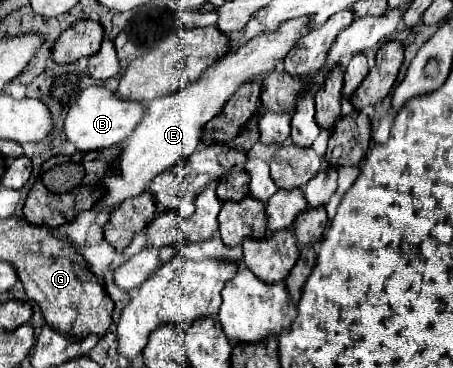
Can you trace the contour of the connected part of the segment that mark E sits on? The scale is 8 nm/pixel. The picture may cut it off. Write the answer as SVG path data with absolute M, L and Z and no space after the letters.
M300 16L296 20L282 22L274 32L262 32L250 38L246 44L216 60L212 66L204 70L204 74L178 92L170 96L160 96L148 102L146 116L138 124L138 128L122 142L124 152L118 158L118 172L108 172L102 178L102 186L106 188L106 196L98 202L98 208L114 210L126 198L134 198L144 192L144 186L160 172L172 168L182 158L196 152L200 146L200 132L208 120L218 116L224 110L228 98L246 82L254 82L264 74L272 72L278 62L286 58L286 54L294 48L294 44L308 32L310 16Z

